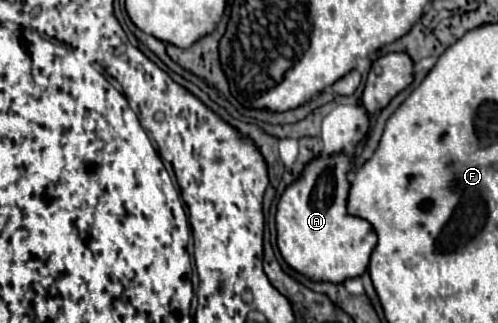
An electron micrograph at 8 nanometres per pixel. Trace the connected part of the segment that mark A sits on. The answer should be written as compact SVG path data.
M336 152L334 156L318 156L312 158L306 168L302 170L300 178L294 180L282 194L277 205L276 230L277 246L280 248L282 258L298 272L306 274L312 280L322 282L344 282L354 276L362 276L368 268L370 254L376 246L376 232L370 228L368 220L362 220L358 216L350 216L346 210L346 200L350 192L348 182L348 168L352 166L354 154L348 152Z

